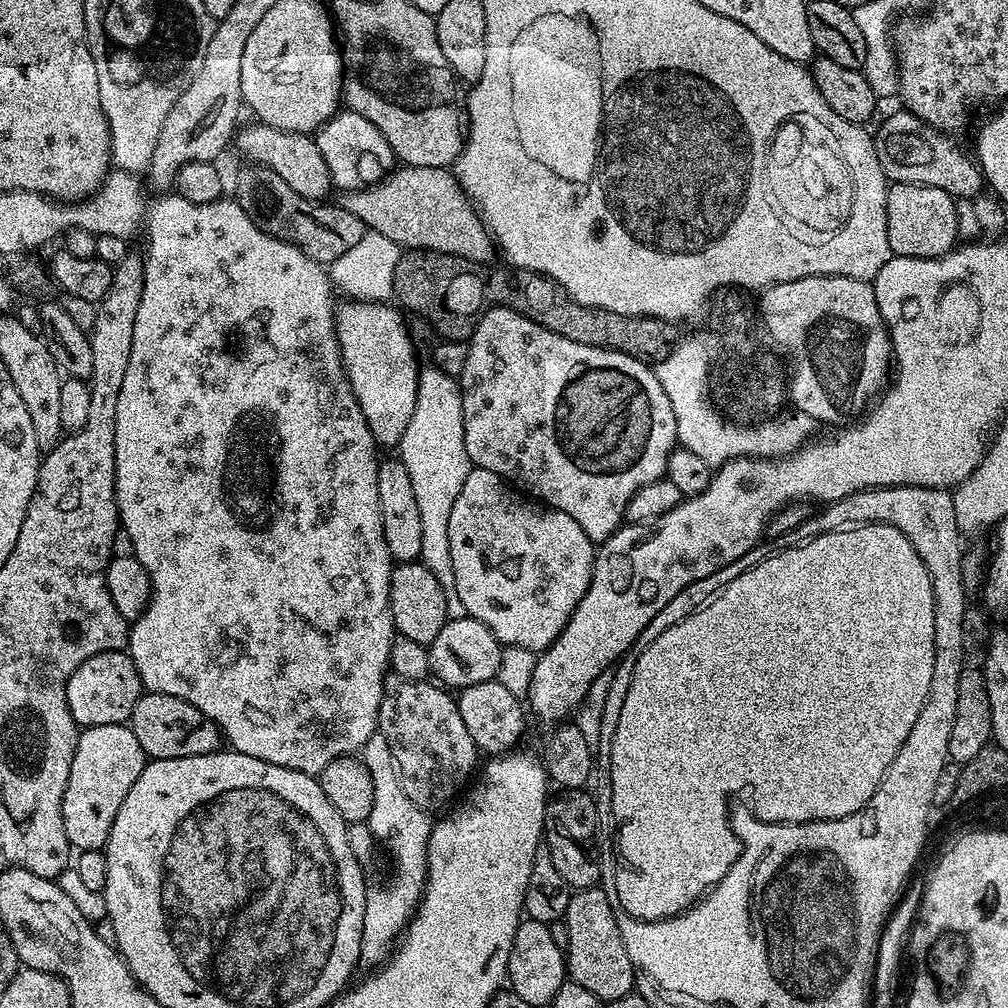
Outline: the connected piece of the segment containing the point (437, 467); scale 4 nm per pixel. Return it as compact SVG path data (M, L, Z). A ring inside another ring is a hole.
M438 367L420 368L420 391L416 393L414 414L410 414L410 422L406 426L406 434L402 434L398 445L398 458L410 470L410 486L414 486L414 498L418 498L418 514L422 518L422 550L420 560L432 571L434 578L442 582L442 590L446 590L446 606L449 620L457 620L468 615L466 606L458 598L458 590L454 586L454 562L450 558L450 510L454 510L454 502L462 490L462 482L466 482L466 474L474 467L466 454L464 441L464 423L462 422L462 398L457 377L447 376Z

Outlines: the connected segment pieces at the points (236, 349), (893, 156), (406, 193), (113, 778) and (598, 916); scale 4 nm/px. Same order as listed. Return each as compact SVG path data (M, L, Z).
M160 194L156 200L156 213L148 220L148 252L144 256L144 289L142 290L141 309L145 313L156 312L152 320L138 318L134 322L134 346L130 346L130 362L126 366L126 378L122 378L122 390L118 394L118 418L114 418L114 470L116 471L116 505L120 511L120 526L123 535L130 538L132 554L148 572L152 583L152 598L148 608L140 617L131 621L126 651L131 656L134 666L140 675L140 683L149 692L170 694L174 698L182 698L190 702L190 706L198 706L210 722L220 727L221 737L233 752L241 752L250 758L258 758L262 762L270 762L274 766L286 766L290 770L298 770L307 776L319 777L330 762L339 756L351 756L363 749L365 742L377 731L379 722L379 704L383 700L386 677L390 669L390 646L392 637L397 635L396 627L390 614L390 578L394 561L386 546L386 538L382 534L382 510L378 506L378 466L380 460L378 445L370 434L370 426L358 406L358 398L348 381L344 369L344 359L340 357L340 343L336 340L336 313L332 304L334 285L326 271L325 265L314 262L302 254L294 246L258 230L254 222L250 222L250 214L242 210L235 198L221 198L214 202L195 204L186 202L186 198L175 194Z
M899 110L890 115L875 131L874 139L879 162L889 181L901 184L922 184L942 189L953 199L977 199L986 181L979 165L951 140L947 133L926 125L913 112Z
M400 166L392 171L368 188L343 193L343 211L362 221L365 229L386 234L386 238L400 245L401 249L425 248L442 254L454 254L482 265L491 261L488 259L492 252L494 256L492 235L448 168Z
M127 723L88 726L77 735L74 762L70 762L70 778L62 798L62 822L73 849L89 852L107 845L114 818L118 818L118 810L126 802L130 786L138 782L145 763L142 746L138 746L138 738Z
M597 886L573 891L563 919L570 934L570 946L566 950L567 975L578 982L578 986L590 990L590 994L597 996L601 1002L629 995L636 983L630 954L626 954L626 946L622 946L617 915L617 909L610 906L607 895Z

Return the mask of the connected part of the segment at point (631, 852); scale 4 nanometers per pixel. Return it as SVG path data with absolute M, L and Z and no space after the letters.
M857 524L841 528L839 532L822 534L797 548L773 551L771 555L758 561L753 568L745 567L716 599L670 626L670 630L658 634L658 638L647 641L636 656L630 690L626 690L626 702L622 702L622 714L618 714L609 756L614 848L622 865L616 869L617 898L619 911L625 916L639 920L668 920L687 912L705 893L715 888L730 866L734 866L742 847L728 808L728 796L735 792L745 792L752 803L751 811L760 812L761 821L769 824L837 820L863 812L886 770L890 770L890 762L894 762L898 750L902 750L902 742L910 738L918 714L922 714L934 678L936 599L930 574L906 534L889 524Z

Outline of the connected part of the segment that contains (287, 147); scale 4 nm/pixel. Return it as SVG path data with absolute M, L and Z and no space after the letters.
M252 122L249 128L241 127L237 131L234 137L234 148L237 148L248 159L245 161L251 162L256 166L269 168L274 174L278 174L278 178L282 178L282 182L286 182L286 186L290 186L290 190L294 190L302 198L320 202L320 199L328 191L333 191L334 185L330 178L330 170L326 170L326 162L323 160L322 154L319 153L316 141L311 135L303 132L283 132L277 128L271 128L269 124Z

